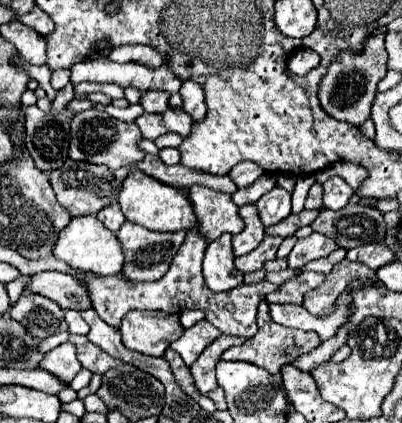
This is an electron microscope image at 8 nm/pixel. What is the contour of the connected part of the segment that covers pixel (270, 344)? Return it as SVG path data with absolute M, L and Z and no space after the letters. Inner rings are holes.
M263 300L259 304L259 312L257 312L257 326L259 332L255 334L255 338L249 338L243 346L233 346L229 350L223 352L223 360L241 360L241 362L251 362L255 366L267 368L271 374L279 374L283 364L291 364L291 360L297 360L303 354L309 354L311 350L315 350L317 346L321 346L321 340L315 332L303 332L303 330L291 330L291 328L283 328L279 324L275 324L267 312L267 302Z

